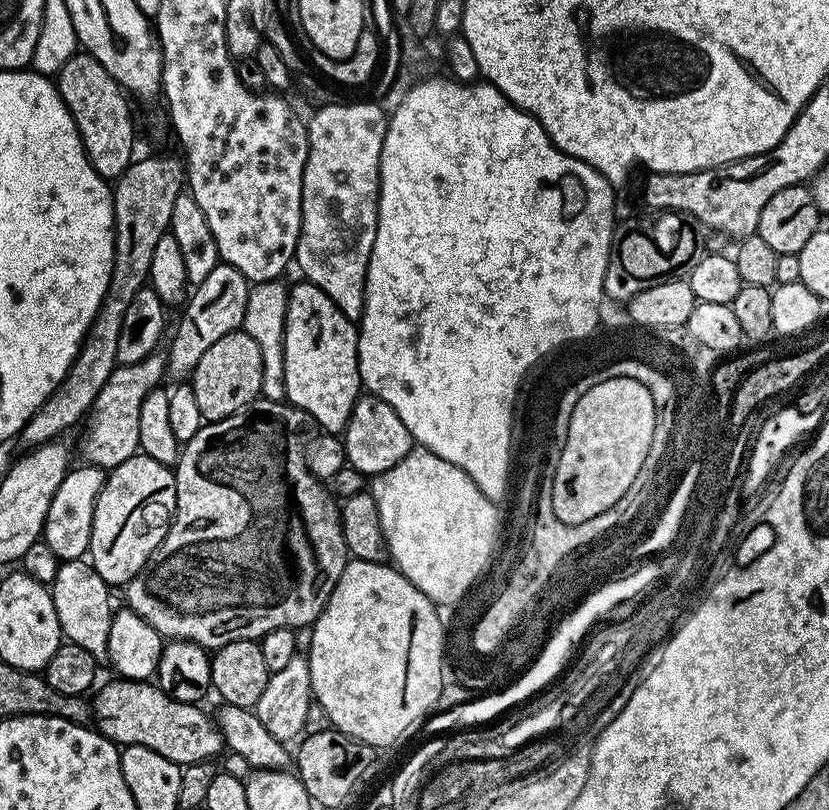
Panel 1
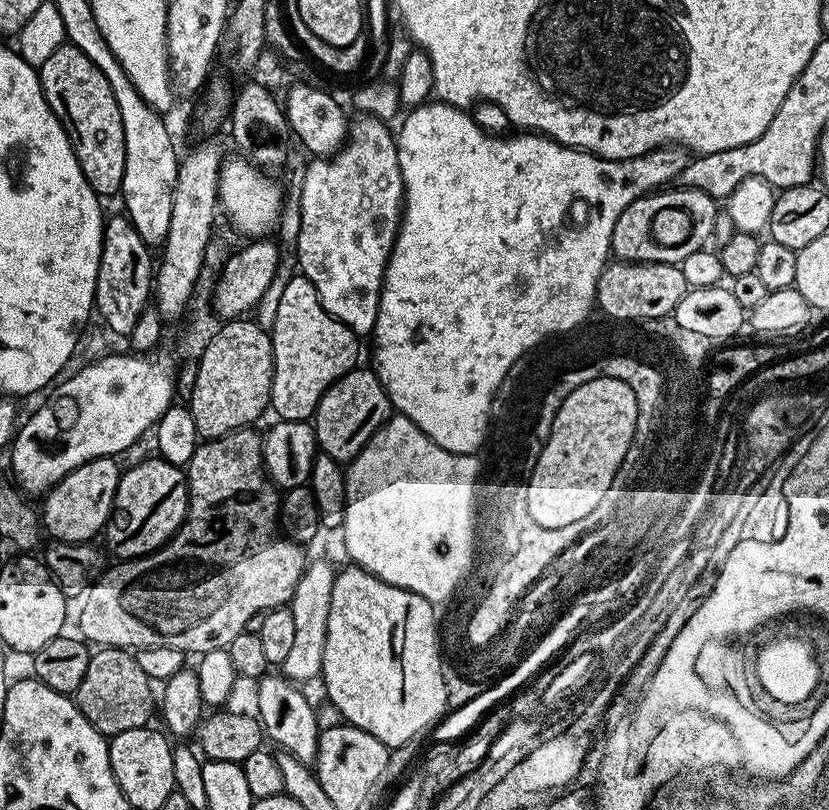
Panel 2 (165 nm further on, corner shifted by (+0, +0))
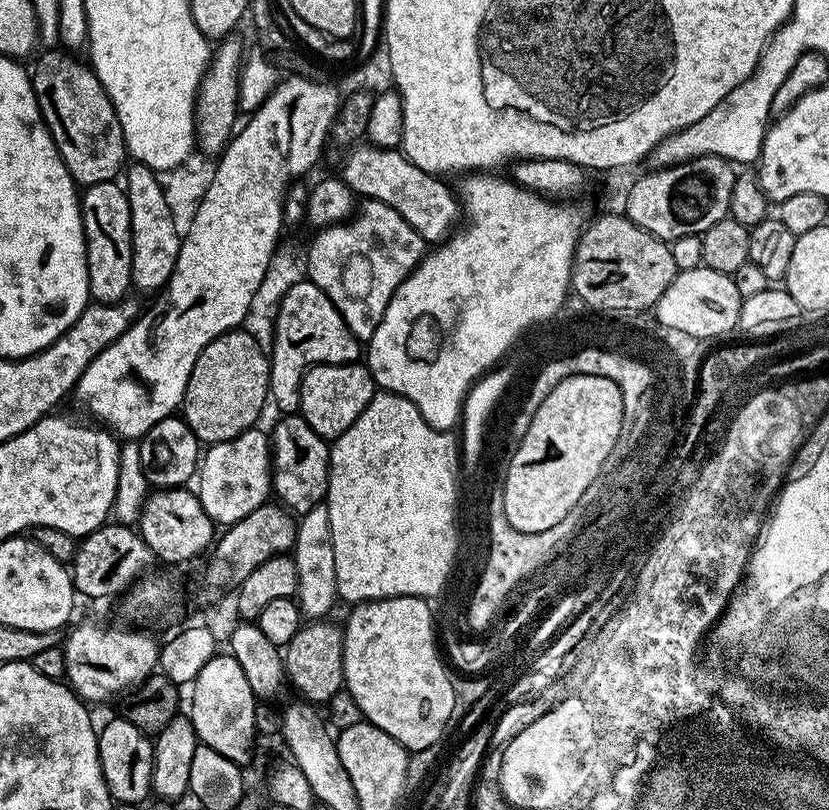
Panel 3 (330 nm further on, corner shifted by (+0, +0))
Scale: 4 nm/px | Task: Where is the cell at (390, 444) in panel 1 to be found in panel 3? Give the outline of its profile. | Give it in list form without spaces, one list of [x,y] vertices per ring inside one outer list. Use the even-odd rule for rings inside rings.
[[[363,363],[316,364],[305,372],[300,383],[298,412],[319,436],[331,442],[354,426],[358,414],[366,410],[377,391],[378,385]]]

